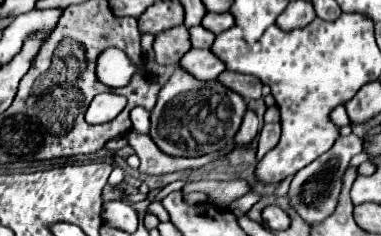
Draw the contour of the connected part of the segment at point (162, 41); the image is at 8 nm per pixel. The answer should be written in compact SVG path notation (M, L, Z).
M186 26L164 30L154 38L154 58L162 66L176 66L178 60L190 50L190 36Z

